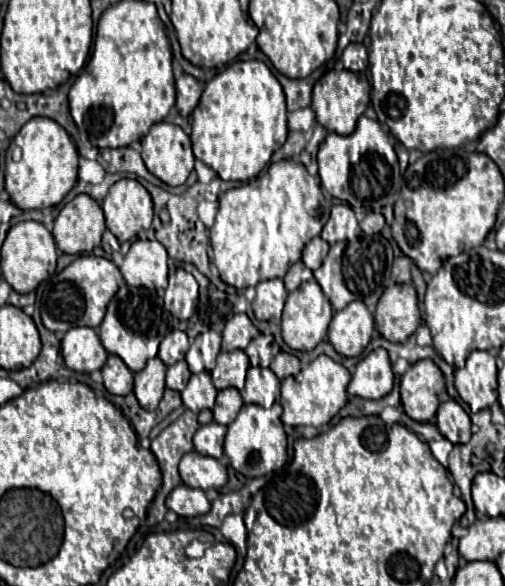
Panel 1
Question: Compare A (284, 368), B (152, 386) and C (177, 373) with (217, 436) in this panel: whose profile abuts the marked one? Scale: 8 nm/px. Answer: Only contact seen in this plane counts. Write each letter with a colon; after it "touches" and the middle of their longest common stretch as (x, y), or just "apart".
A: apart
B: apart
C: apart

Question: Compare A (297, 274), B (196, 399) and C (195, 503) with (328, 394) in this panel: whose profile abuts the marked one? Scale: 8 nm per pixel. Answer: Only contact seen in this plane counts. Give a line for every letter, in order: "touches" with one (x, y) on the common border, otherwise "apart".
A: apart
B: apart
C: apart

